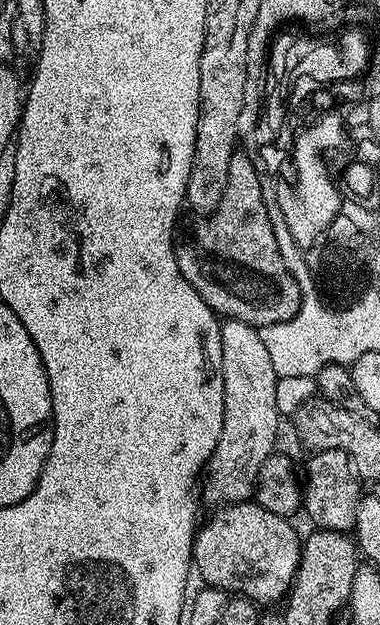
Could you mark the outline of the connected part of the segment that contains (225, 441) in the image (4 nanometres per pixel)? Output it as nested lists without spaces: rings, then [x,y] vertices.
[[[225,318],[220,325],[222,337],[222,389],[224,390],[224,420],[222,437],[214,445],[214,453],[206,464],[206,474],[202,479],[202,495],[212,505],[246,503],[255,496],[256,478],[260,466],[277,450],[276,434],[280,431],[282,416],[275,401],[275,385],[278,376],[274,373],[274,364],[270,361],[266,345],[262,345],[259,330],[246,321]]]

